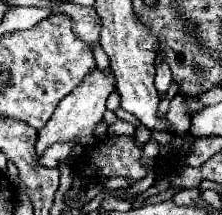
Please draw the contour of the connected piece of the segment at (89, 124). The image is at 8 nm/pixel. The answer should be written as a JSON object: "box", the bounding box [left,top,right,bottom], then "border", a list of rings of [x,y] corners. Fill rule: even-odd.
{"box":[36,69,114,161],"border":[[[100,69],[92,71],[90,75],[84,77],[82,85],[78,85],[64,101],[60,101],[60,105],[56,107],[54,115],[50,117],[50,121],[38,131],[38,141],[36,141],[36,161],[44,155],[44,151],[52,145],[52,143],[66,143],[66,141],[84,141],[84,143],[96,143],[94,137],[94,127],[98,123],[102,123],[104,111],[106,111],[106,99],[108,95],[114,91],[114,75],[106,75]]]}

